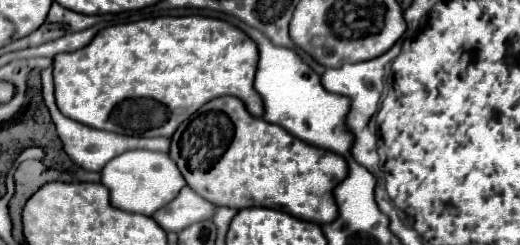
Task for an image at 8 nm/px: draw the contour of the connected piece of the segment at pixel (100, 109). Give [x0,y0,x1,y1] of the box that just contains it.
[54,16,264,138]

